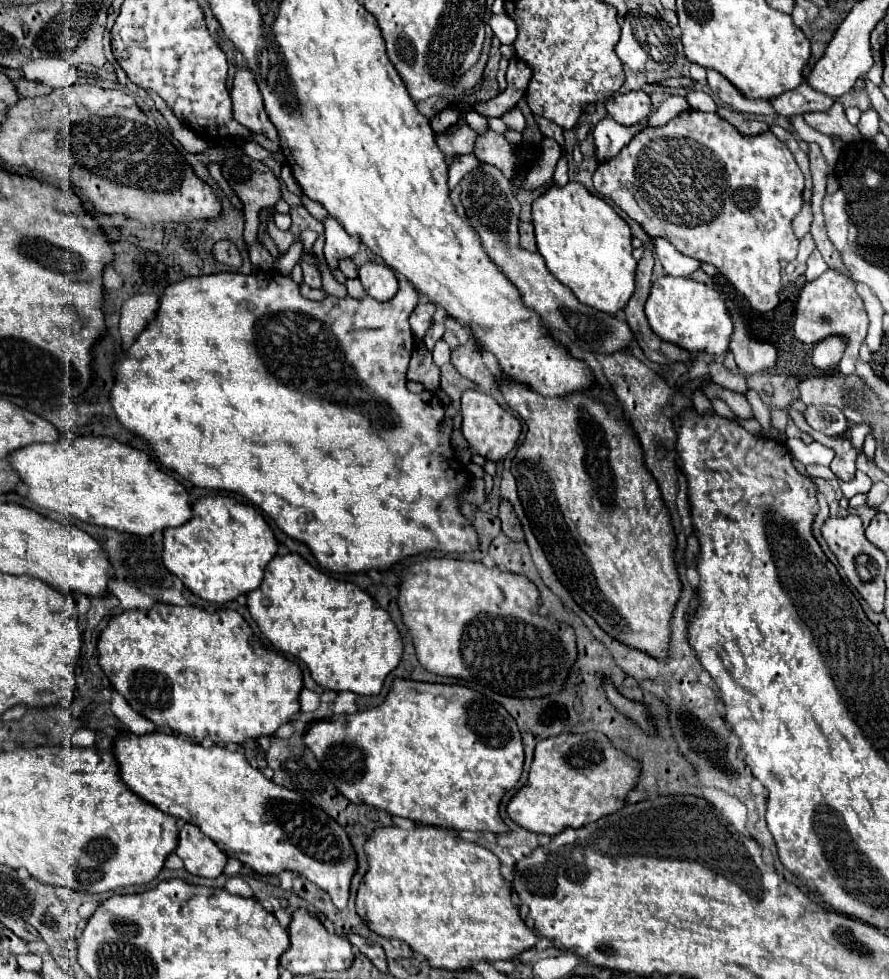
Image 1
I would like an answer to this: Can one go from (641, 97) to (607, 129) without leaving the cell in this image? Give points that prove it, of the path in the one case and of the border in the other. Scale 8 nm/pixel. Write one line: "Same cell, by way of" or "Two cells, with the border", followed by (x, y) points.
Two cells, with the border (608, 117), (613, 118), (615, 122), (618, 122), (623, 126), (634, 126), (635, 124), (640, 124), (641, 122), (647, 121)

